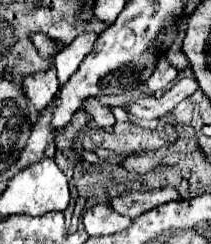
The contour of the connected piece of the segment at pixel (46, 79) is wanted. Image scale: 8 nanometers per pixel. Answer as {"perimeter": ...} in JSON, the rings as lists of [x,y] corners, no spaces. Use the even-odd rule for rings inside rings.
{"perimeter":[[[49,68],[45,72],[39,74],[31,74],[23,80],[23,88],[27,90],[27,98],[31,100],[31,104],[37,108],[37,112],[41,114],[45,104],[51,100],[51,96],[59,90],[59,80],[57,80],[57,72],[55,68]]]}

